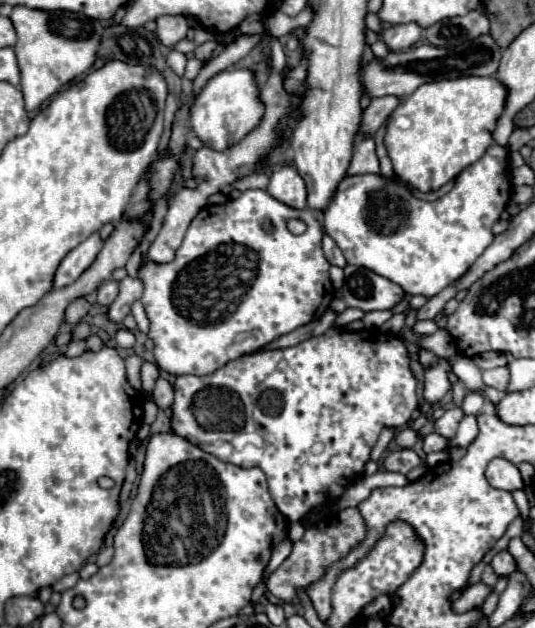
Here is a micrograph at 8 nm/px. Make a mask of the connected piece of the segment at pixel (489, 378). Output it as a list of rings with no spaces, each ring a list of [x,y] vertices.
[[[494,367],[482,371],[482,379],[488,387],[494,387],[498,391],[504,391],[504,385],[508,385],[508,369],[506,367]]]

